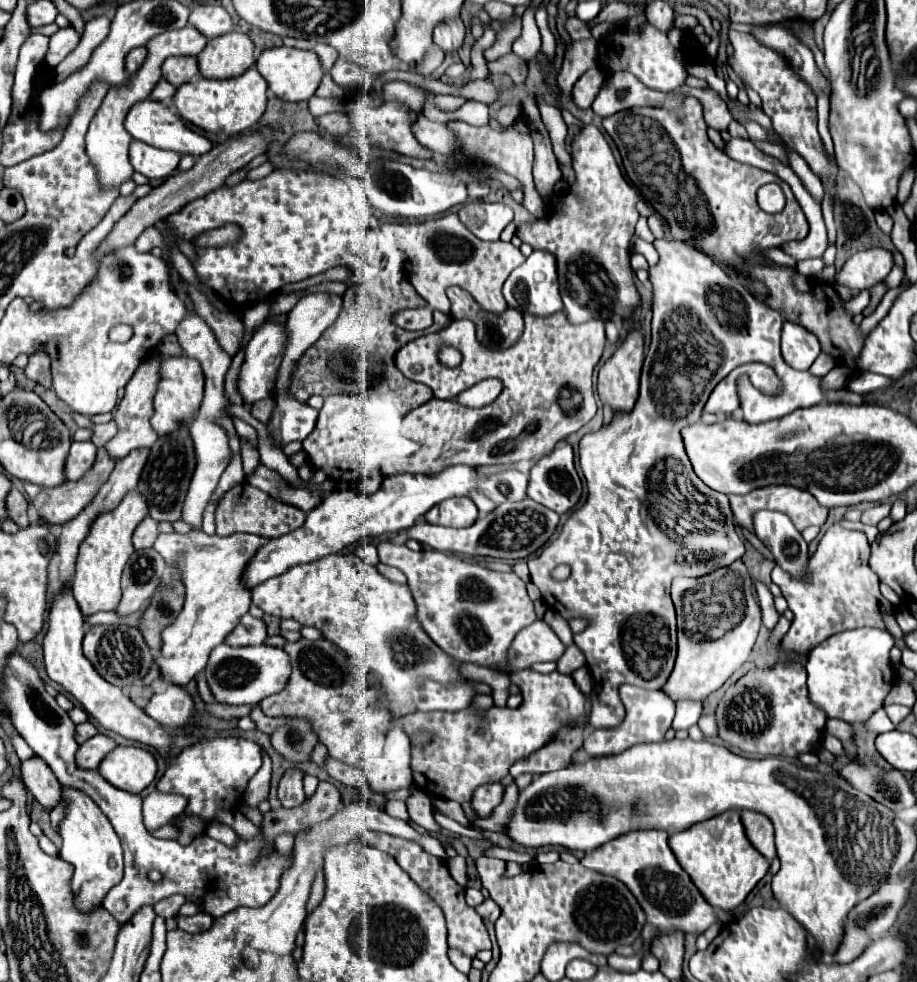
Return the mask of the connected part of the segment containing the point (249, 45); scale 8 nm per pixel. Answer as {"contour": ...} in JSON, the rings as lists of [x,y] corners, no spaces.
{"contour":[[[229,32],[209,40],[197,60],[205,78],[233,78],[251,68],[255,46],[247,34]]]}

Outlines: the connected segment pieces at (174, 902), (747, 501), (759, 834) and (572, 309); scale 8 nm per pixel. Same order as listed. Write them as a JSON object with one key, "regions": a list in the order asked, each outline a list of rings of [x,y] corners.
{"regions":[[[[173,894],[173,896],[169,896],[169,898],[165,898],[165,900],[154,904],[153,908],[155,908],[157,916],[172,918],[179,912],[179,908],[181,908],[181,904],[183,904],[185,900],[187,900],[187,898],[185,898],[183,894]]],[[[765,486],[765,488],[753,490],[753,492],[745,494],[745,496],[733,496],[731,494],[729,500],[731,500],[731,510],[735,514],[735,520],[741,526],[749,528],[749,530],[753,530],[753,520],[751,520],[753,512],[763,510],[763,508],[767,508],[767,510],[779,510],[779,512],[789,514],[789,518],[793,520],[793,524],[797,526],[797,530],[805,530],[807,526],[823,526],[825,520],[827,520],[827,510],[823,506],[819,506],[819,502],[809,492],[797,490],[793,486],[791,488],[789,486]]],[[[743,810],[743,812],[741,812],[741,820],[743,820],[743,826],[745,826],[745,830],[747,830],[747,838],[751,840],[751,844],[753,844],[767,860],[777,858],[773,824],[771,824],[763,814],[759,814],[759,812],[749,812],[749,810]]],[[[585,126],[581,134],[573,142],[573,170],[577,174],[575,190],[569,190],[565,196],[559,198],[559,202],[549,206],[551,218],[541,218],[533,224],[521,224],[517,226],[517,236],[531,244],[535,250],[549,250],[557,256],[559,262],[559,284],[561,284],[561,296],[565,304],[565,312],[571,322],[587,322],[591,318],[611,318],[611,316],[629,316],[637,304],[639,304],[639,292],[631,278],[631,266],[629,266],[629,240],[635,232],[635,224],[639,218],[639,212],[635,208],[639,194],[633,186],[629,186],[613,158],[613,152],[595,126]]]]}

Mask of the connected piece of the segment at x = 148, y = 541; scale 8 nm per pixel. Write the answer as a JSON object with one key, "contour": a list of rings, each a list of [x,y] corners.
{"contour":[[[147,516],[139,526],[137,526],[137,530],[135,530],[135,534],[133,534],[133,546],[135,548],[151,548],[153,546],[153,542],[155,542],[155,538],[157,538],[157,522],[151,518],[151,516]]]}

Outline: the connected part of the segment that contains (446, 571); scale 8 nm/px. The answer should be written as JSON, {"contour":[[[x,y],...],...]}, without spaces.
{"contour":[[[389,538],[381,540],[377,550],[383,564],[395,566],[407,576],[407,586],[417,604],[417,622],[455,660],[467,660],[487,668],[505,668],[515,634],[537,620],[525,582],[513,572],[493,572],[461,556],[437,550],[413,552],[405,544],[389,542]]]}

